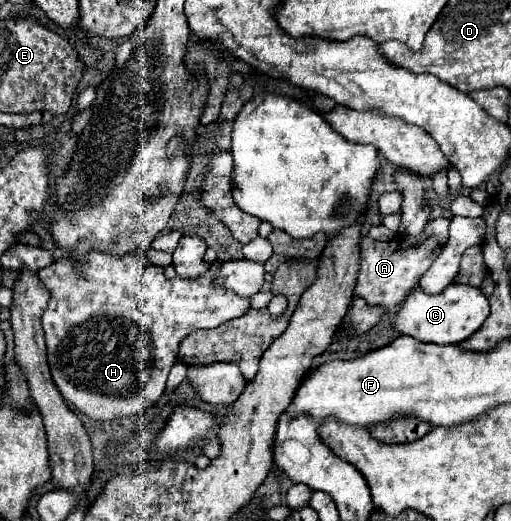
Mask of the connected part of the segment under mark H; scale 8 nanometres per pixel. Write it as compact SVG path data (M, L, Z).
M99 252L85 254L83 266L75 268L69 258L57 258L53 266L37 270L41 282L49 288L51 300L43 312L43 332L47 342L47 358L51 376L61 396L85 416L107 422L123 416L137 416L151 408L165 392L165 382L171 366L177 360L179 342L193 330L217 328L223 322L235 320L251 308L251 300L237 296L233 290L215 288L219 260L215 260L205 276L199 278L165 278L161 266L153 266L139 254L123 258L105 256Z

